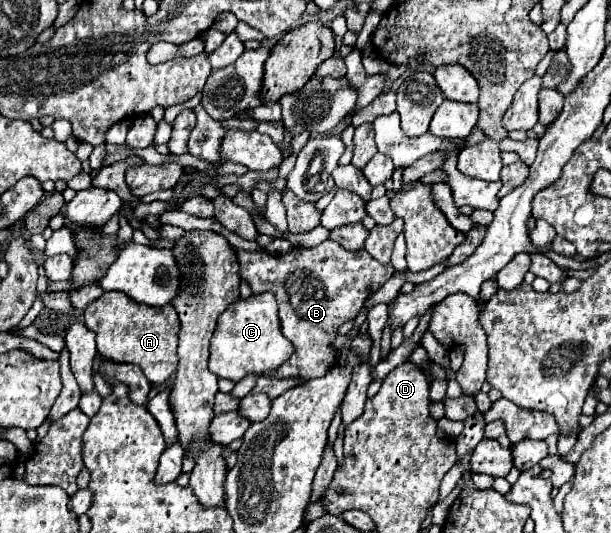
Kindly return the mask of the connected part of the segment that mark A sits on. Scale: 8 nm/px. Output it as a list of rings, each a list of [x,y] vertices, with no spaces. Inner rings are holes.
[[[104,292],[84,310],[84,324],[96,334],[98,354],[114,362],[130,362],[140,366],[152,384],[162,384],[168,380],[178,366],[176,346],[180,322],[172,304],[152,308],[132,302],[132,298],[124,292]]]

